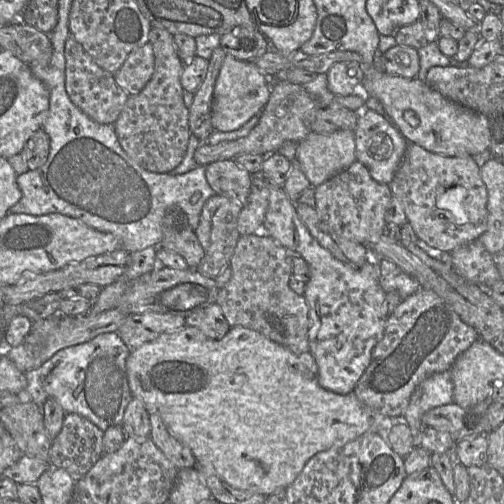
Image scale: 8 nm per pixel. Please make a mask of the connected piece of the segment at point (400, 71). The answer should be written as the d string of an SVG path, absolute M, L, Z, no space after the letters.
M398 44L383 53L383 63L386 74L407 79L417 77L420 69L417 49Z

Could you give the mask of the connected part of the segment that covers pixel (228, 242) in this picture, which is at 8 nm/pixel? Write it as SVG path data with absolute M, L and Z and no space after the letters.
M213 195L204 204L198 227L194 233L204 249L204 257L195 268L200 274L207 278L216 277L230 264L231 257L239 240L240 234L237 228L238 216L241 205L228 197Z

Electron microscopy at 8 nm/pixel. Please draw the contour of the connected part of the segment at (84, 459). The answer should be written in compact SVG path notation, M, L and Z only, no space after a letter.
M65 414L61 431L51 441L50 467L66 470L77 482L103 455L103 437L104 432L88 419Z

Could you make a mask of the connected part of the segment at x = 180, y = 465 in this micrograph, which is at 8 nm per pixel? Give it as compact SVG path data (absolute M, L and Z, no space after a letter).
M149 414L151 439L167 459L178 469L194 468L196 459L191 450L173 437L159 415Z

